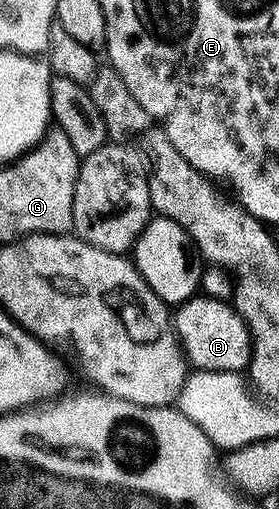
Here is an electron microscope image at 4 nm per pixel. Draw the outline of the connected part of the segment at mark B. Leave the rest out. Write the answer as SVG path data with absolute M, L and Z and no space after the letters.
M201 294L177 305L172 316L174 333L182 345L191 369L199 372L241 373L250 366L250 331L234 309L233 303L225 300L209 300Z

